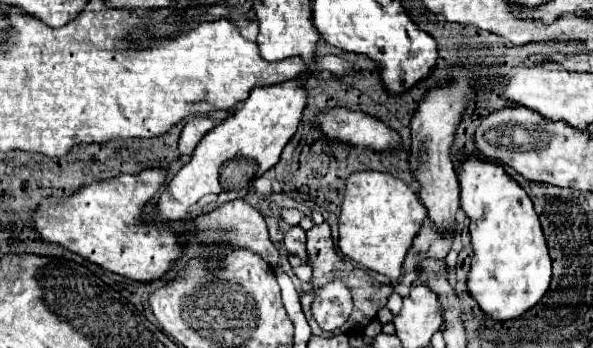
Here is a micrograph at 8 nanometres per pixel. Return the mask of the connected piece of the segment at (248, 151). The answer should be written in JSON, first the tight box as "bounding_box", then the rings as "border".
{"bounding_box":[154,80,306,222],"border":[[[292,80],[272,86],[255,87],[250,92],[248,100],[232,114],[232,118],[226,118],[198,142],[190,162],[178,170],[178,174],[170,180],[168,188],[154,206],[154,220],[172,222],[172,220],[198,218],[202,214],[216,210],[226,202],[244,198],[248,194],[248,188],[242,190],[222,188],[220,166],[228,160],[248,158],[258,164],[258,176],[260,176],[278,162],[282,148],[296,134],[302,110],[306,106],[306,92],[304,88],[298,88],[298,84],[300,84],[298,80]]]}

